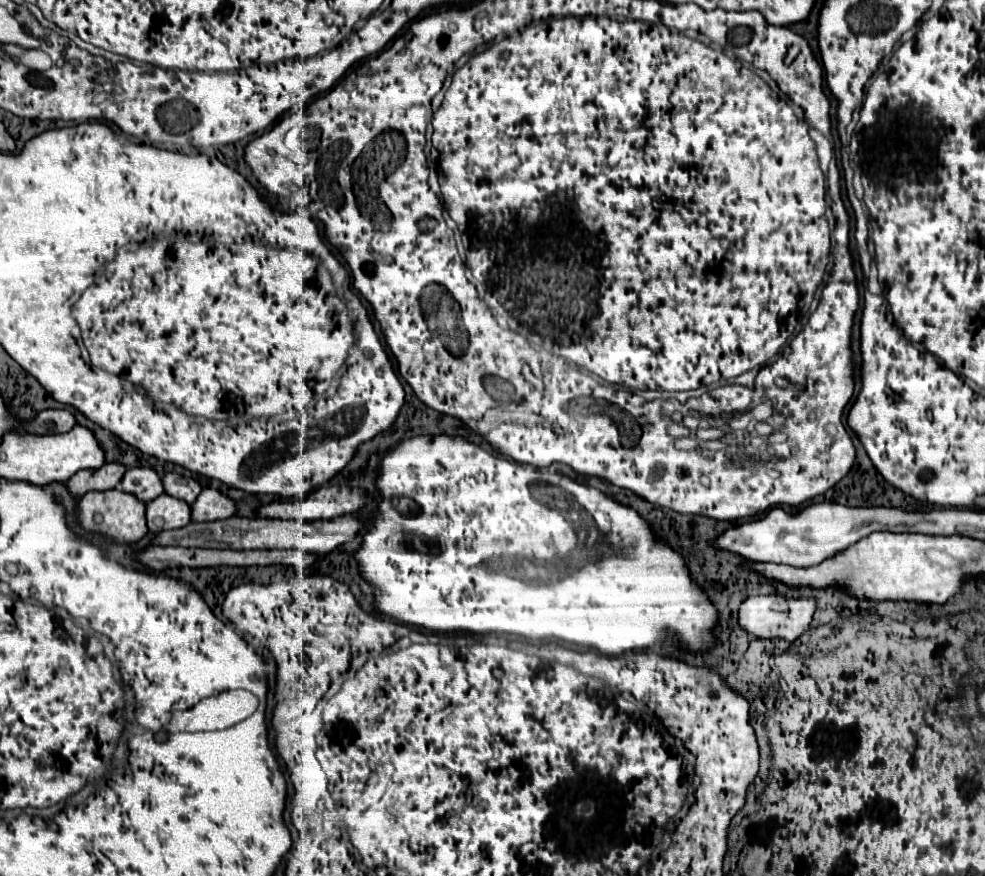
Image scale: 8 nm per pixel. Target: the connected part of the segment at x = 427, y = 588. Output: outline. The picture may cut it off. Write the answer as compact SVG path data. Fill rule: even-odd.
M448 435L404 439L398 447L388 451L386 457L382 459L382 467L380 467L380 475L376 483L382 493L380 513L378 517L368 521L370 529L364 533L364 545L356 553L356 559L360 563L362 577L374 587L376 607L380 609L380 613L400 623L420 625L420 627L424 625L430 631L462 629L462 631L472 631L472 633L502 633L502 635L516 635L516 637L522 635L526 639L538 639L538 641L554 639L554 641L594 647L596 651L604 655L620 655L626 651L640 651L640 649L648 649L652 645L664 645L664 643L668 645L678 643L678 645L690 647L692 651L700 651L700 649L710 649L716 643L712 635L712 629L716 625L716 615L718 615L716 607L708 601L702 589L698 589L692 583L682 557L676 551L672 551L670 545L662 543L652 533L650 525L634 509L626 509L624 505L600 493L598 489L576 483L558 473L548 473L548 471L544 473L530 465L520 465L516 461L488 453L482 447L468 443L462 437L448 437ZM506 553L532 553L532 555L530 559L506 559ZM600 563L608 563L608 569L612 565L614 575L612 577L608 575L606 581L602 581L602 575L598 571Z

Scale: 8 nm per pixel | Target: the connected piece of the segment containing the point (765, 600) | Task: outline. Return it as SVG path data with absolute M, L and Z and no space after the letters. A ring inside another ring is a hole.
M780 595L770 597L748 597L738 611L740 627L756 639L784 639L788 643L796 641L810 625L814 615L814 599L788 599Z

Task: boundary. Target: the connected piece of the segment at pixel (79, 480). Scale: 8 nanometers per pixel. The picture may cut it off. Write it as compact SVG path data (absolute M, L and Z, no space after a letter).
M102 465L100 469L92 469L92 471L78 471L68 483L68 491L72 497L82 497L88 491L108 491L108 489L116 489L120 477L124 477L126 467L122 465Z

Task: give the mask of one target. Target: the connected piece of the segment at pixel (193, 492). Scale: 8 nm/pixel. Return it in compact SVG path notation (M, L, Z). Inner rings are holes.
M166 473L162 475L162 485L164 485L164 493L176 499L186 501L188 505L192 505L200 493L200 485L196 479L192 477L182 477L178 473Z

